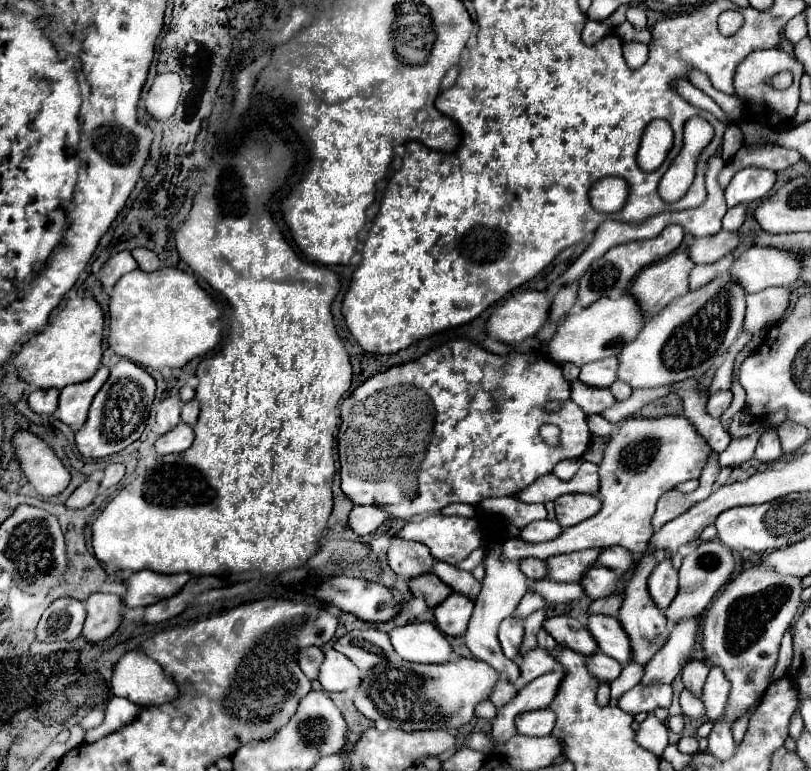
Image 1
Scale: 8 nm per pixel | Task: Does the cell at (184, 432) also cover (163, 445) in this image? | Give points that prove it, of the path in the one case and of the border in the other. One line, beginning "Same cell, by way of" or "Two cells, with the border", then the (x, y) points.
Same cell, by way of (174, 442)

